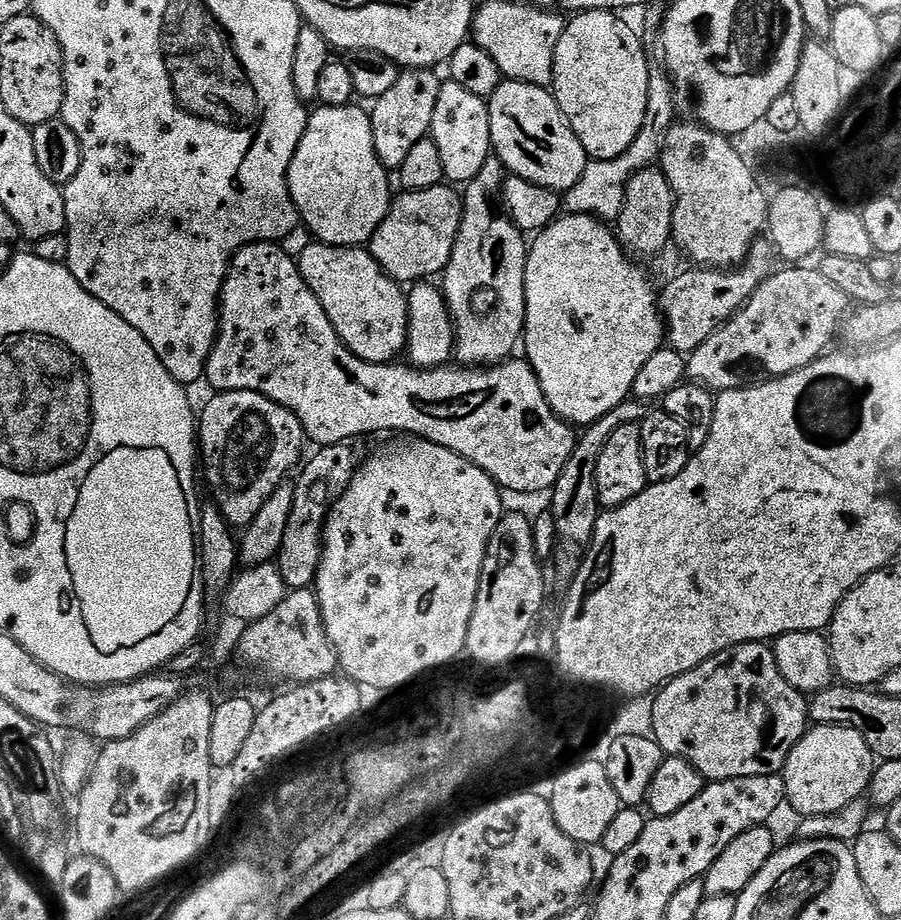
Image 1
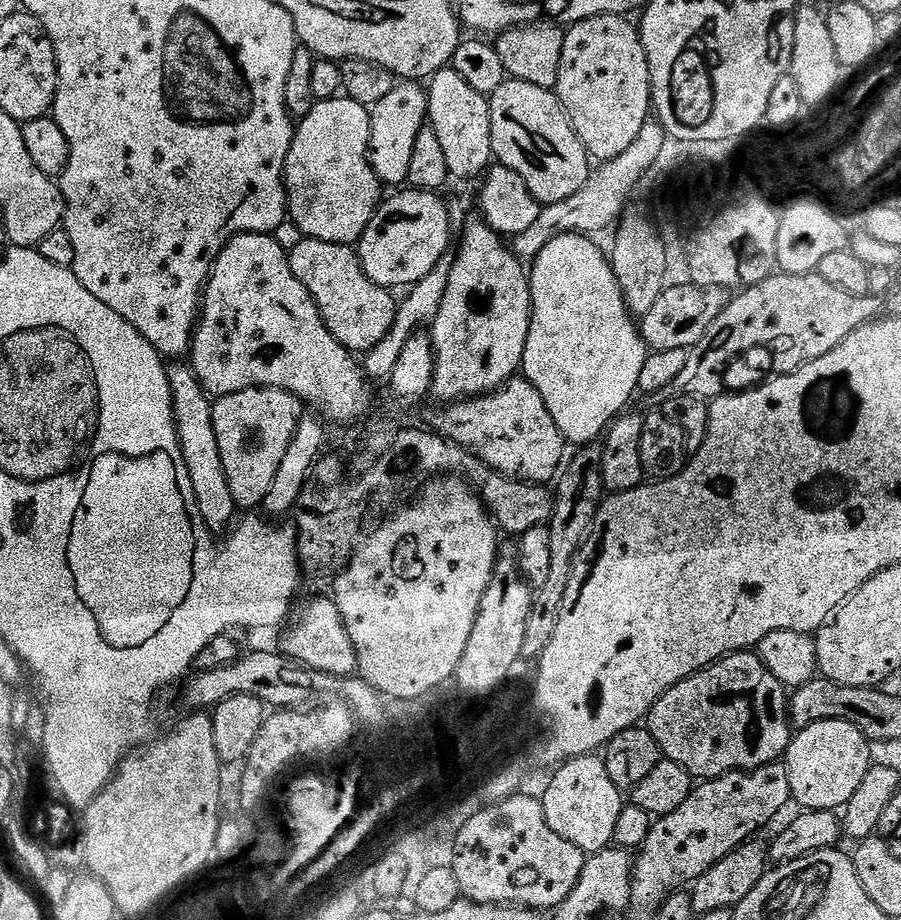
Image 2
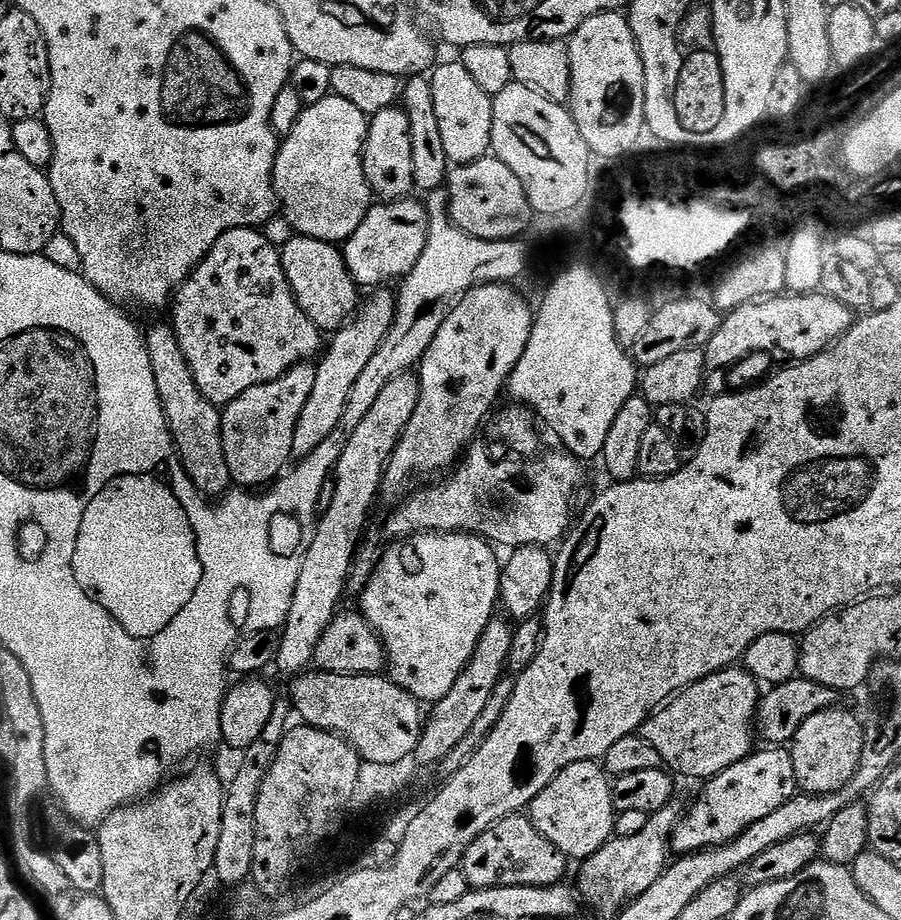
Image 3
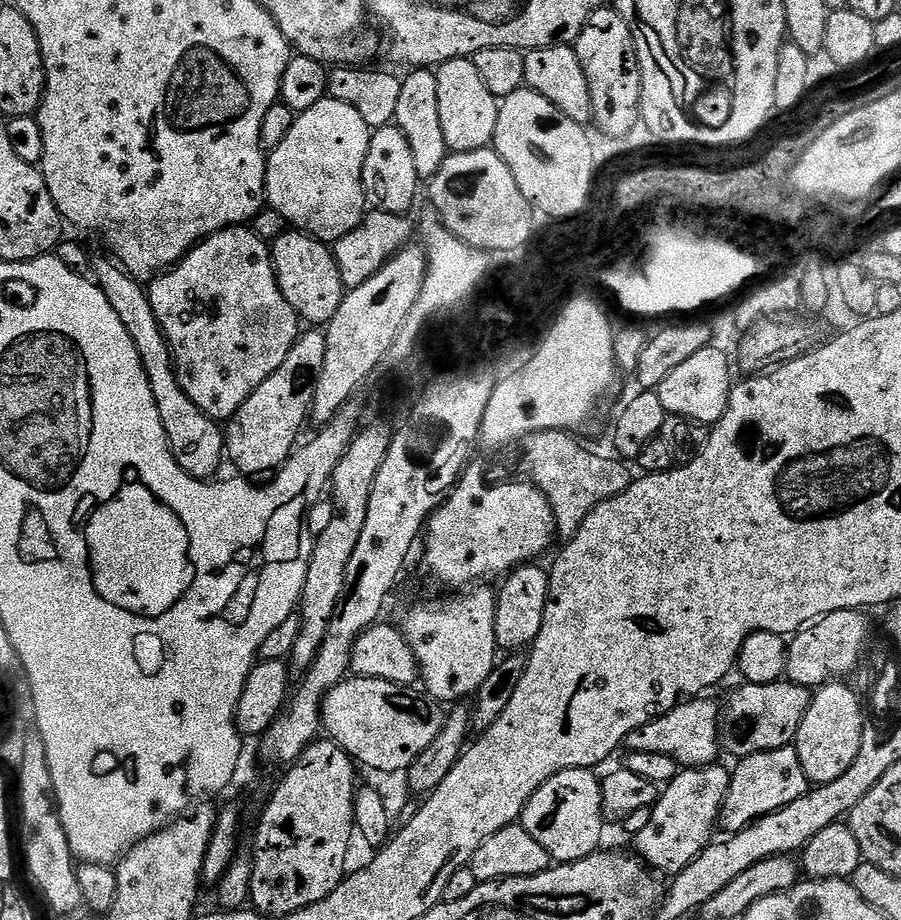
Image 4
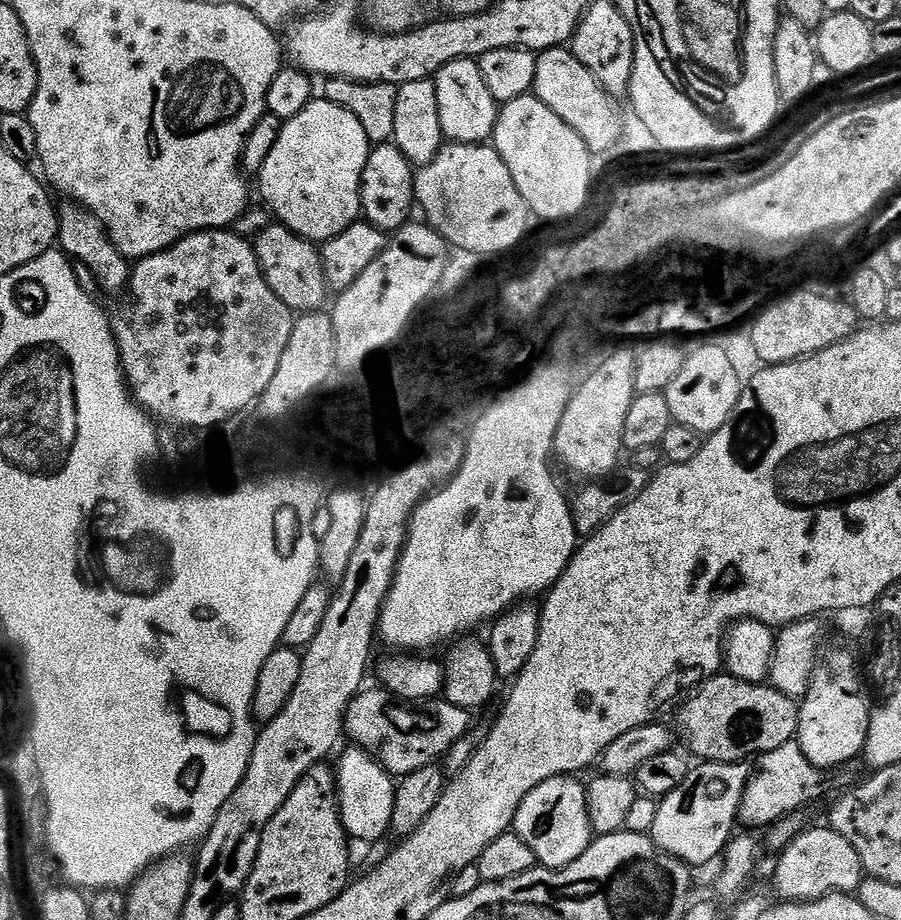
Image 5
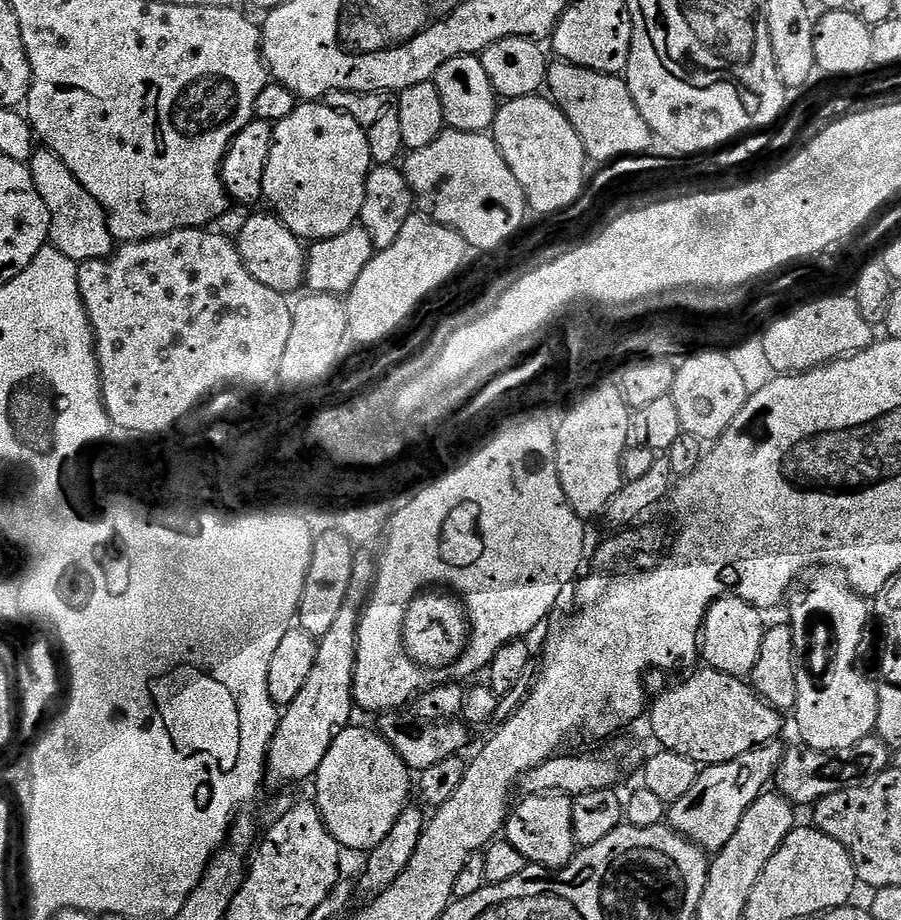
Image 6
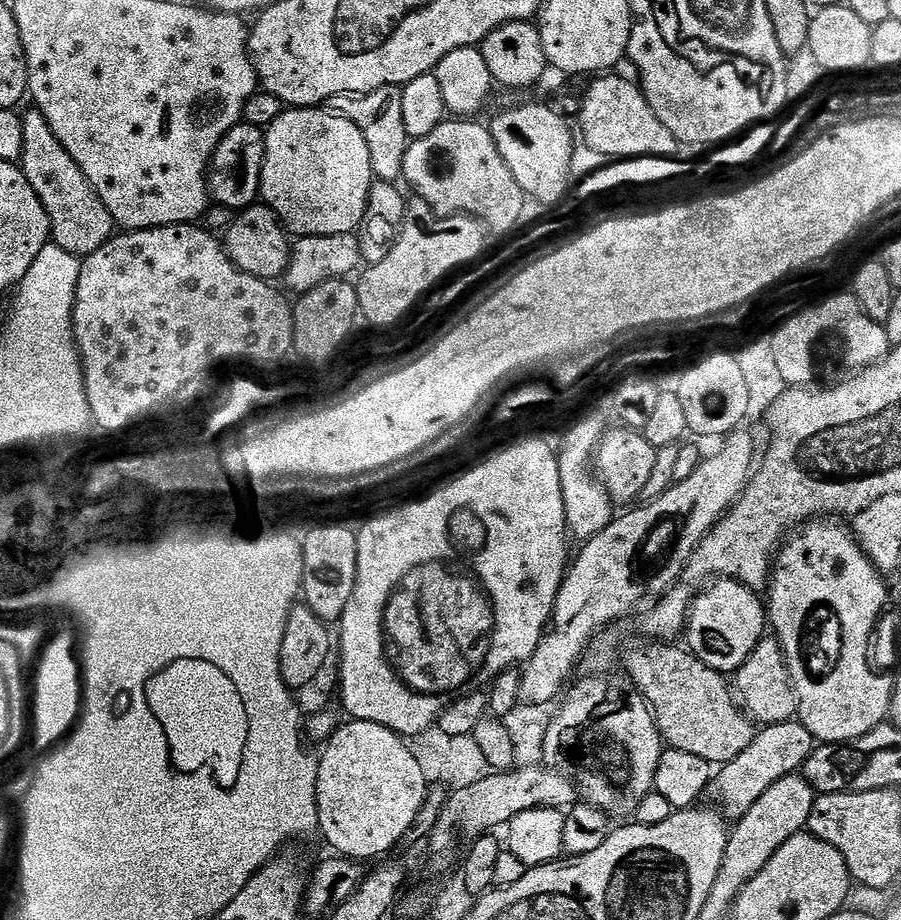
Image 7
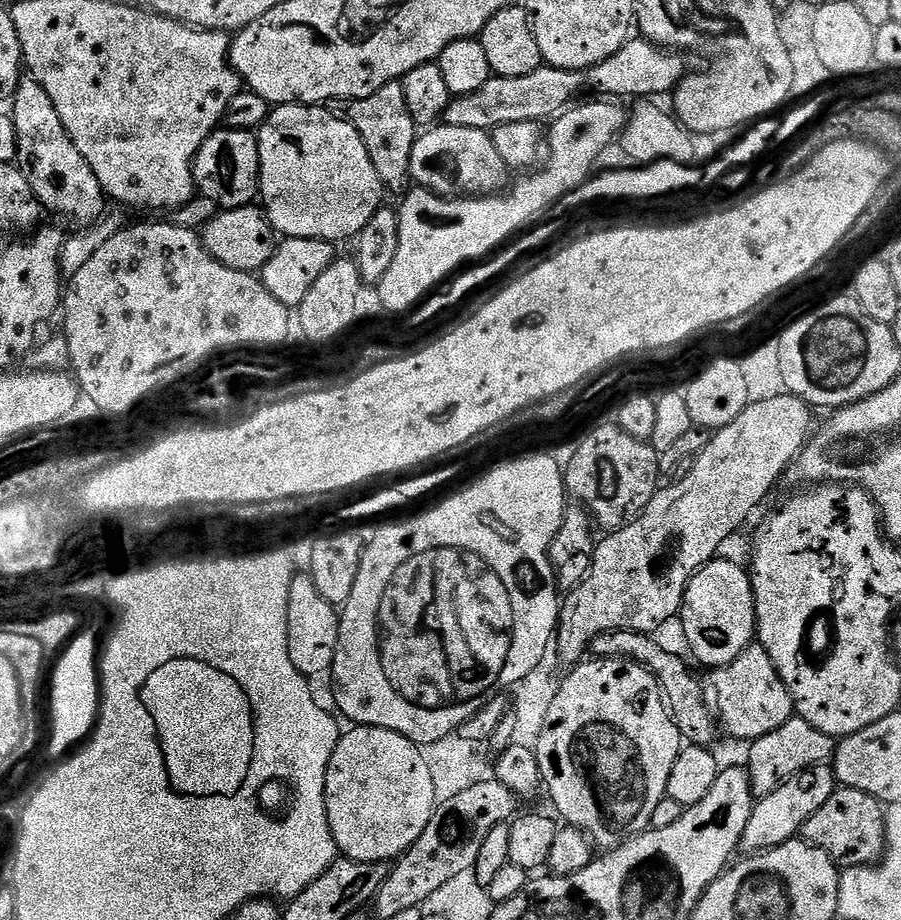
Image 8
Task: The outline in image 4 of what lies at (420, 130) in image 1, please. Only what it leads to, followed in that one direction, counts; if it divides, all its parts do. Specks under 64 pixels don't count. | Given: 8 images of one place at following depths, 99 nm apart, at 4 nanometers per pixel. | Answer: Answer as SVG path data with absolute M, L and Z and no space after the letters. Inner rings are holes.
M395 123L378 128L372 132L370 146L366 150L366 162L362 166L362 182L364 183L364 202L373 212L385 212L395 216L404 216L416 204L416 191L422 188L418 170L414 167L414 157L410 154L410 142L406 142L406 134L397 128Z

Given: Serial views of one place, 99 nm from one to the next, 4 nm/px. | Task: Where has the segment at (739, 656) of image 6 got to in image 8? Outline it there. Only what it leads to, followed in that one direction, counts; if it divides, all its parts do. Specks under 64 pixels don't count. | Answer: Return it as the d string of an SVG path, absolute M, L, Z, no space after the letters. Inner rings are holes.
M717 558L699 568L684 592L679 623L684 623L688 648L708 667L724 668L753 643L756 636L756 599L752 593L752 578L747 567L732 560Z

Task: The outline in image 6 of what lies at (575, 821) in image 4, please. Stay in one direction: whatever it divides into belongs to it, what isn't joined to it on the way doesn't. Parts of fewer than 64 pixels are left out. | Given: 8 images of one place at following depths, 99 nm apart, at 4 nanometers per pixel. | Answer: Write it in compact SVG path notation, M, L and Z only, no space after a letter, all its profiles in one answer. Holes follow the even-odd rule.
M528 794L520 805L511 809L506 825L506 839L512 843L514 850L528 859L529 865L553 870L564 868L572 861L578 851L575 830L572 825L572 800L559 794Z

